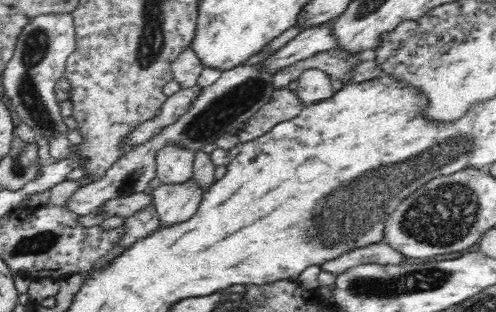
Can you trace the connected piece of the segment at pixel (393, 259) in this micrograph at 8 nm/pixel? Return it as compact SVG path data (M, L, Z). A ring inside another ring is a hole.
M385 242L370 244L355 250L346 252L339 258L328 260L321 265L322 270L332 272L334 275L341 274L354 266L365 263L379 263L379 265L398 265L403 262L405 256L401 251L395 250Z

